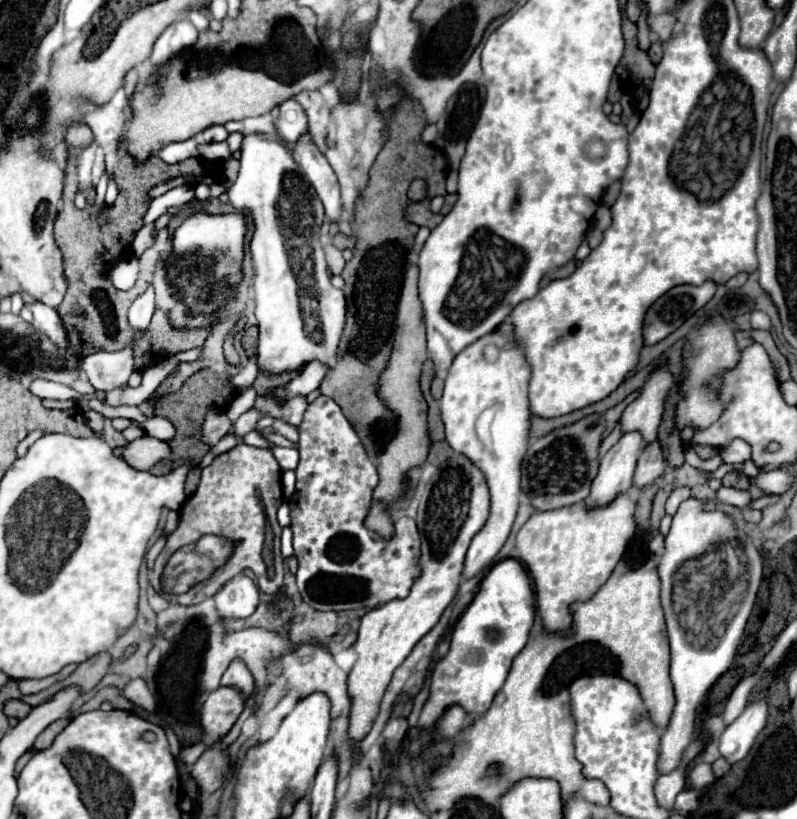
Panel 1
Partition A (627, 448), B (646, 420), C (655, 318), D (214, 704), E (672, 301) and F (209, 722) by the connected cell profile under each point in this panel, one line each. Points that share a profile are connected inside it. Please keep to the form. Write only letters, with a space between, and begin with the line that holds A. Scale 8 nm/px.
A
B
C E
D F

